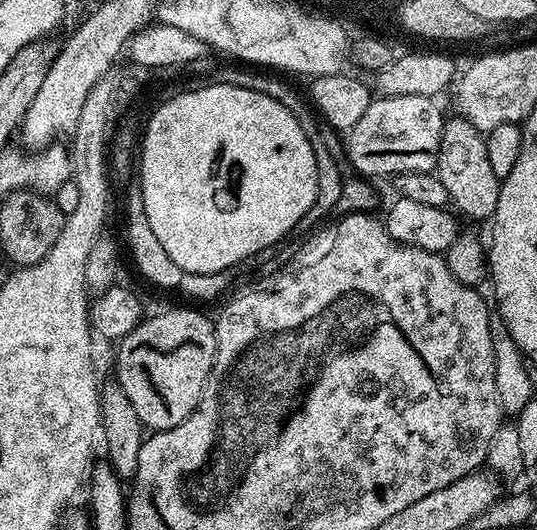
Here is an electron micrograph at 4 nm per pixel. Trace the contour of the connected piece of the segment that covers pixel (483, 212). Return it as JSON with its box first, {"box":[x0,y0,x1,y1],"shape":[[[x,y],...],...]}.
{"box":[435,118,501,221],"shape":[[[449,118],[445,121],[435,173],[447,188],[449,204],[462,217],[465,215],[473,220],[488,221],[499,202],[501,181],[498,180],[495,170],[491,170],[491,162],[487,159],[485,136],[475,126],[471,126],[471,122],[464,118],[456,119]]]}

